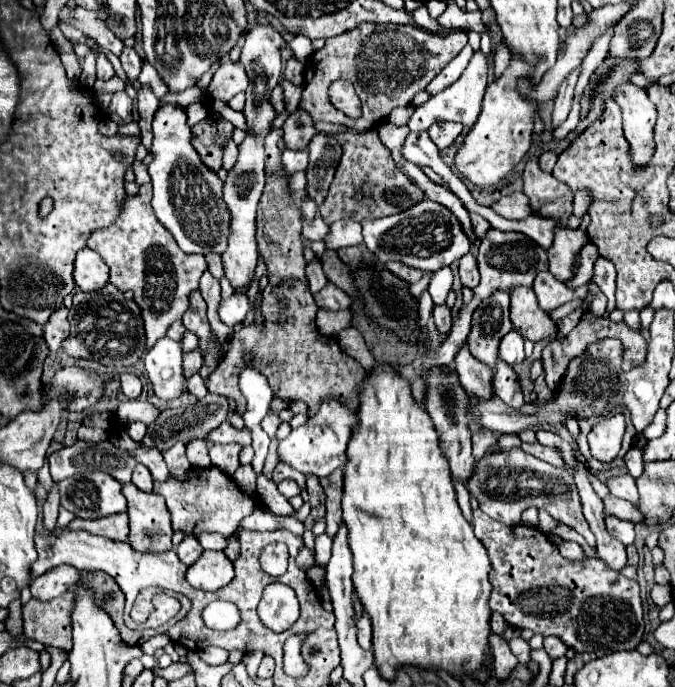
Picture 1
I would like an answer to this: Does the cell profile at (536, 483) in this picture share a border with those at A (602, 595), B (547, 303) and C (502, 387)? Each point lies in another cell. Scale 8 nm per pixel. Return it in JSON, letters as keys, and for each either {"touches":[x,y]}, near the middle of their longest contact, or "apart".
{"A":{"touches":[496,519]},"B":"apart","C":"apart"}

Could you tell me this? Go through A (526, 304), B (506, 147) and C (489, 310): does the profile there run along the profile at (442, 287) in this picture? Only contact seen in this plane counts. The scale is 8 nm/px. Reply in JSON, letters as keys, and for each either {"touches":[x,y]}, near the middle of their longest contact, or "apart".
{"A":"apart","B":"apart","C":"apart"}

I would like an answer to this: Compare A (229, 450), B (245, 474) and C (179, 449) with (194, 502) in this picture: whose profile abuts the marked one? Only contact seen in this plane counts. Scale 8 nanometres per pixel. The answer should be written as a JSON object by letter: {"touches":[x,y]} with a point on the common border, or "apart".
{"A":{"touches":[221,470]},"B":{"touches":[240,487]},"C":{"touches":[182,480]}}

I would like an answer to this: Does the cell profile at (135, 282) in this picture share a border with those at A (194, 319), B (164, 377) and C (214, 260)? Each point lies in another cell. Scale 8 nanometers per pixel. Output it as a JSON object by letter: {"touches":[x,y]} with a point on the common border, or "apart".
{"A":{"touches":[188,302]},"B":{"touches":[156,341]},"C":{"touches":[205,261]}}

